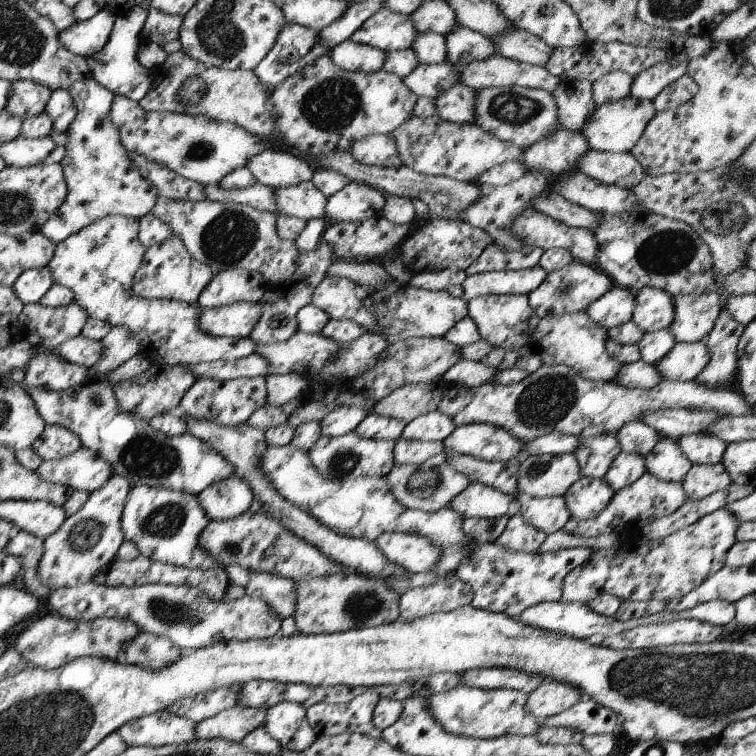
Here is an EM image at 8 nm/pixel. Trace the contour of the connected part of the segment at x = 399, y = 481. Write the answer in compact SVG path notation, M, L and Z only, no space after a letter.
M445 450L427 458L421 465L417 465L415 470L407 476L407 484L403 484L403 466L393 465L393 468L384 477L387 486L389 486L389 492L401 506L427 512L447 508L449 502L457 494L461 494L470 483L465 474L453 470L453 467L447 461Z

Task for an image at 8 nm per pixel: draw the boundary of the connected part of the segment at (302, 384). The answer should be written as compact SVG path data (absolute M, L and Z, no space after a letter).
M272 374L265 375L265 400L271 404L287 404L288 401L298 400L298 395L309 384L306 379L298 374Z

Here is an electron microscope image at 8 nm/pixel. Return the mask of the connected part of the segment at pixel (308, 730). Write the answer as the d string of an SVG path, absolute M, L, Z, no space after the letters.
M279 702L265 711L263 723L267 734L289 752L304 752L316 734L306 719L306 708L294 702Z

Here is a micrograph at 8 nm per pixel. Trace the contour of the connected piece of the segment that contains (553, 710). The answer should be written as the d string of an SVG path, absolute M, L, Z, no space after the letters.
M542 680L540 685L527 694L523 710L538 719L559 714L573 706L580 698L581 692L569 684Z

